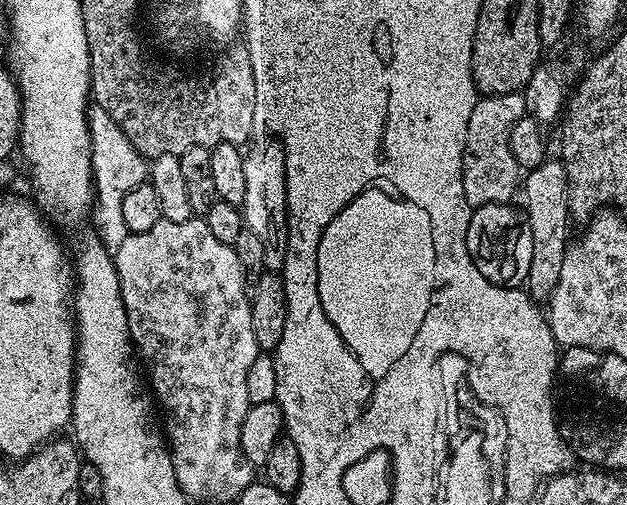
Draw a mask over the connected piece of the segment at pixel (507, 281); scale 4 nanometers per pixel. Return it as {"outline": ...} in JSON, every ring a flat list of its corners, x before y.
{"outline":[[512,204,504,205,479,205,470,212,469,226,467,227,467,251,479,267,479,271,488,281,496,285,506,285,509,289,524,286,529,280,531,267,531,227,525,220,520,208,512,209]]}

